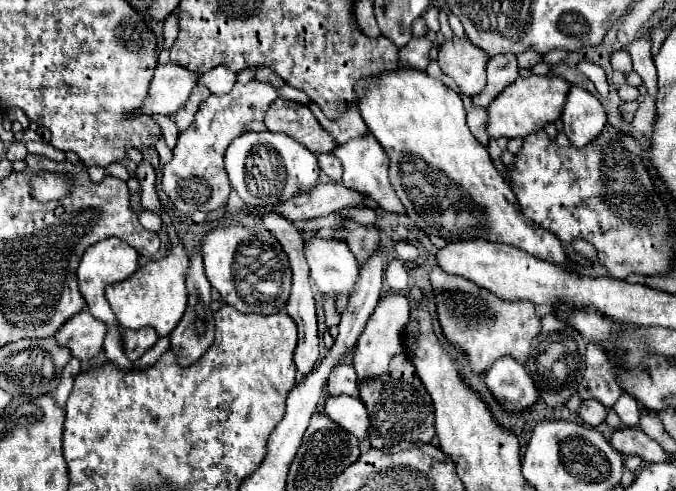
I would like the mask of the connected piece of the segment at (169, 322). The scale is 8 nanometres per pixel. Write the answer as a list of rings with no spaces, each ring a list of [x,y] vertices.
[[[168,225],[167,232],[173,242],[173,250],[169,256],[165,256],[161,260],[153,260],[153,262],[141,266],[131,278],[127,278],[123,282],[115,282],[105,288],[107,302],[111,304],[117,320],[123,328],[139,330],[143,326],[153,326],[159,336],[169,336],[185,312],[185,306],[187,306],[185,274],[187,274],[189,256],[183,250],[183,244],[179,242],[179,238],[175,236],[173,226]]]

